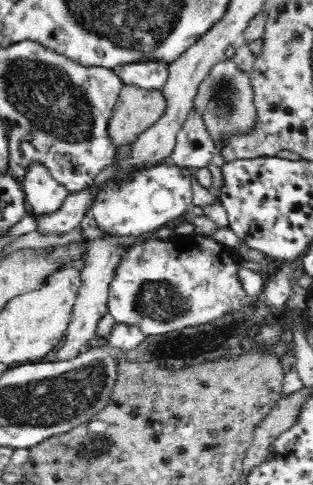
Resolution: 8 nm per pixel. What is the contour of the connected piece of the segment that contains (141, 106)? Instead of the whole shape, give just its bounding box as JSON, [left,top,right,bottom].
[107,85,165,153]

